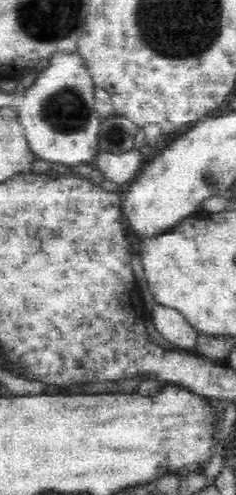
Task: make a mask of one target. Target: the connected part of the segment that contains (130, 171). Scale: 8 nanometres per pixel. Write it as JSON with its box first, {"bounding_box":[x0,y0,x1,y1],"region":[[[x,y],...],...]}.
{"bounding_box":[98,149,145,188],"region":[[[139,149],[129,150],[125,154],[113,154],[101,151],[98,154],[98,170],[105,178],[116,182],[122,188],[130,185],[136,176],[141,172],[145,156]]]}

